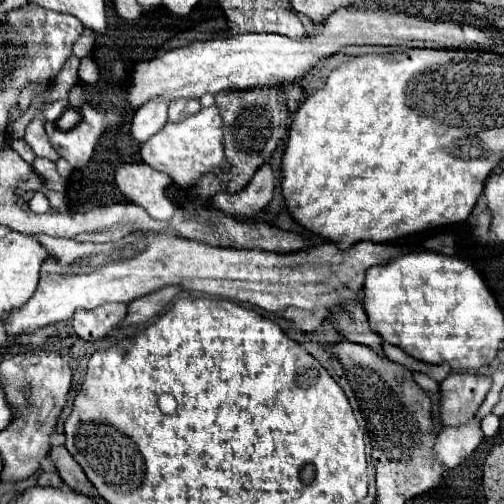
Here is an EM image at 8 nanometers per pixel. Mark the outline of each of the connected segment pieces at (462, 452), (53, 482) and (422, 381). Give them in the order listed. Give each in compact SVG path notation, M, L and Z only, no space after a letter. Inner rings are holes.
M473 419L463 427L443 427L433 445L433 459L445 469L453 469L477 449L481 439L483 431Z
M41 471L39 485L41 487L61 487L63 481L61 481L61 477L55 471Z
M413 373L413 379L415 379L415 383L417 383L423 391L431 391L431 393L437 393L437 391L439 391L439 383L433 381L431 377L423 375L423 373Z

